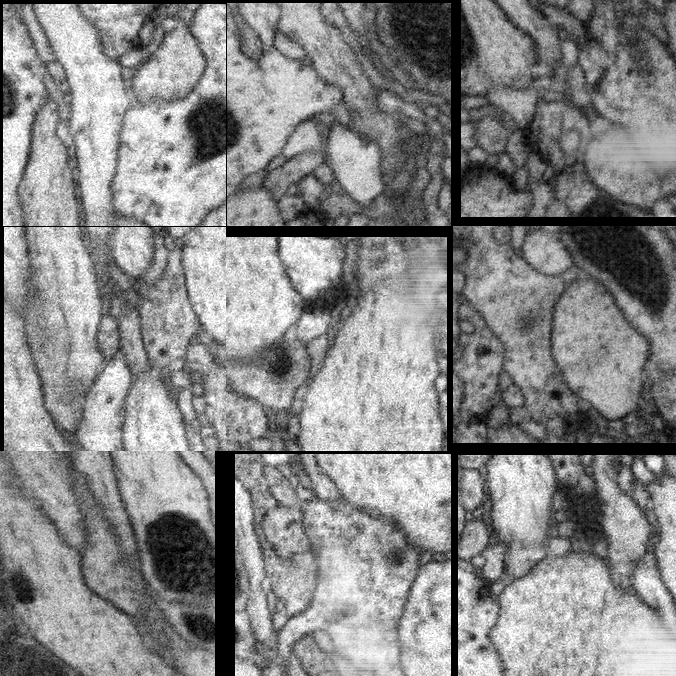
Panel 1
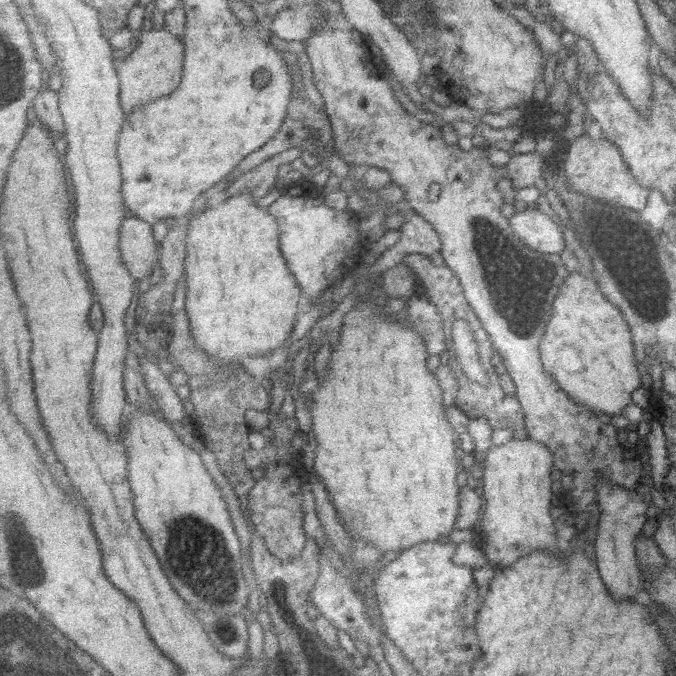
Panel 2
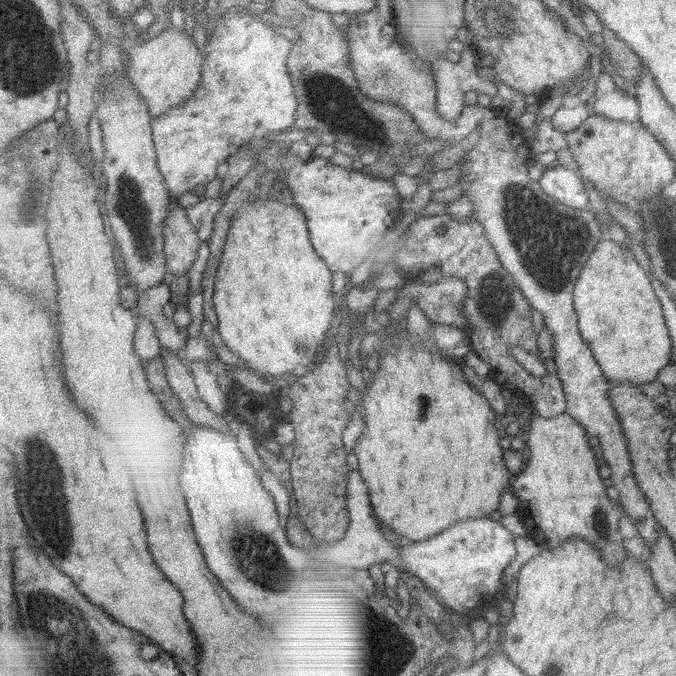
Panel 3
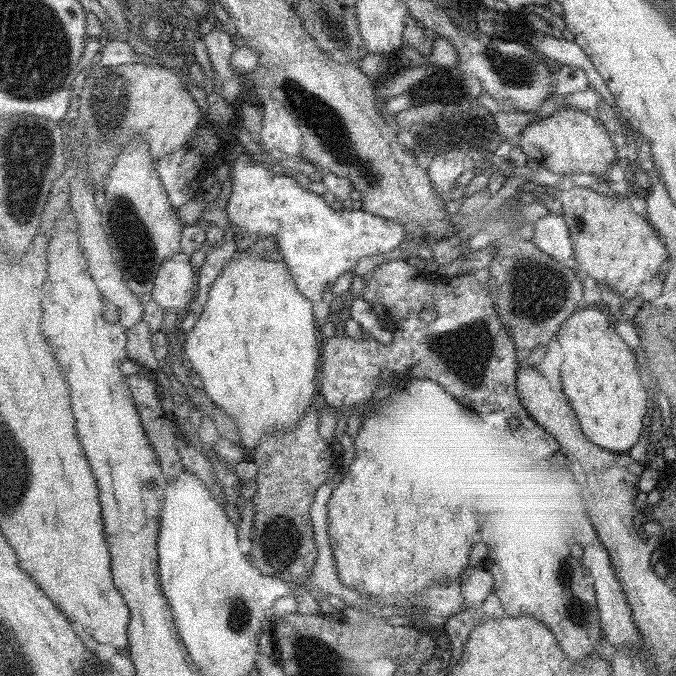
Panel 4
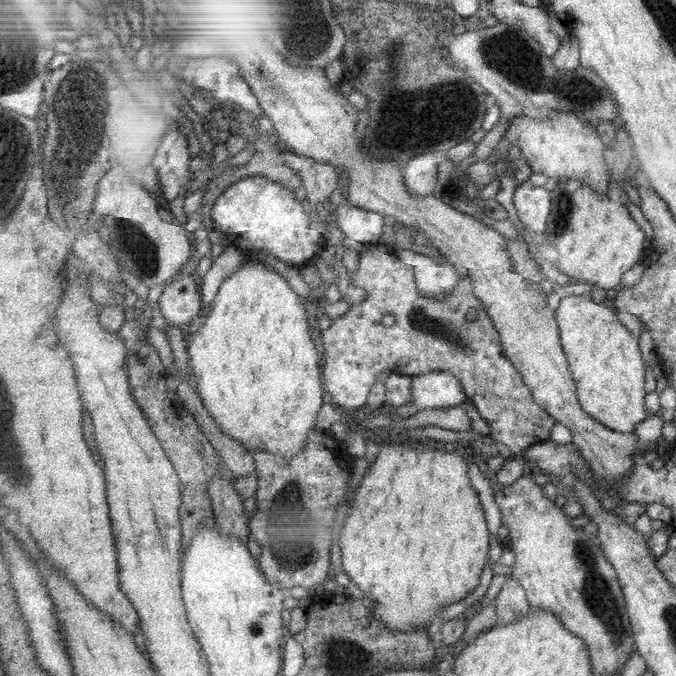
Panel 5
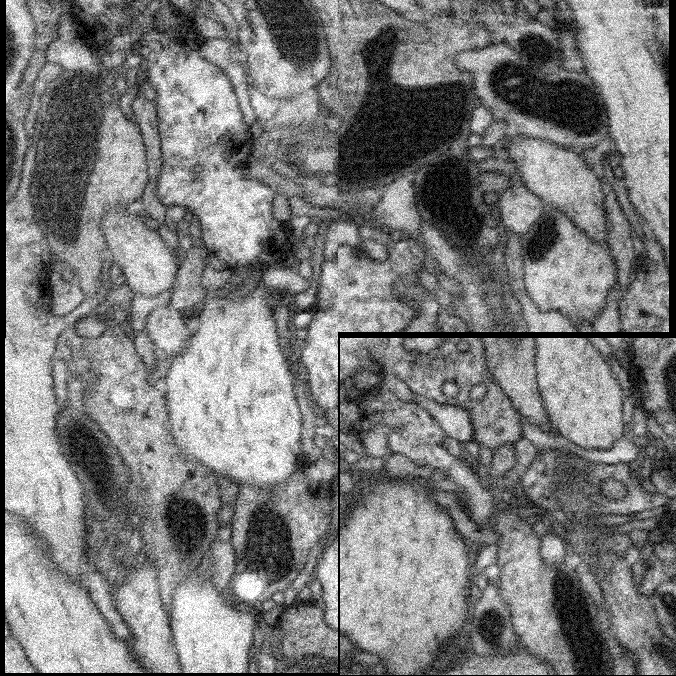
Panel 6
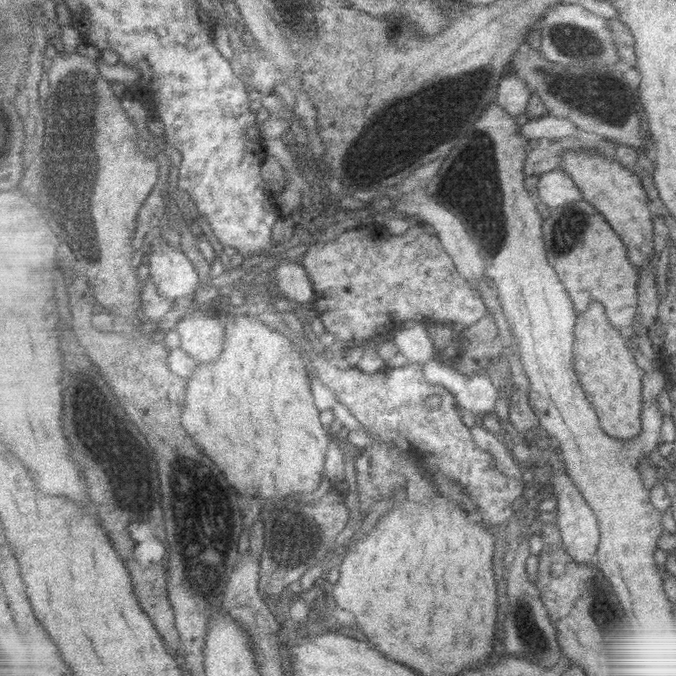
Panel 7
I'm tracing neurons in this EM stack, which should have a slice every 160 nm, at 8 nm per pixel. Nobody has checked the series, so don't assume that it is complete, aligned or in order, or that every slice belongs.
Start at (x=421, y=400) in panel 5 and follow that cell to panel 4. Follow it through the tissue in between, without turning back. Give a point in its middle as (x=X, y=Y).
(x=429, y=394)

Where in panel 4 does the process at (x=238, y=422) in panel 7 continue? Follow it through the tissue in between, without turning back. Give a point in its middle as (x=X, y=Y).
(x=256, y=348)

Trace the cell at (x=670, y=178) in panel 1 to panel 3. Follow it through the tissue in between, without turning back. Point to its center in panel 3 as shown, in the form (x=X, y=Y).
(x=623, y=160)

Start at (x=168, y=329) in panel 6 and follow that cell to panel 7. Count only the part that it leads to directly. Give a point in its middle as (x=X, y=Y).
(x=202, y=335)

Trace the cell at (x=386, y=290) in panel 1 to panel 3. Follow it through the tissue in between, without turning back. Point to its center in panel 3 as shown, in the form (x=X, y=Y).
(x=432, y=455)

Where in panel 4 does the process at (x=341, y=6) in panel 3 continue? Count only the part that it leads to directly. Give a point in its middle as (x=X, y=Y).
(x=384, y=16)

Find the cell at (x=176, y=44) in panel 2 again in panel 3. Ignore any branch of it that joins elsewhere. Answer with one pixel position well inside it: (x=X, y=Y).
(x=168, y=72)

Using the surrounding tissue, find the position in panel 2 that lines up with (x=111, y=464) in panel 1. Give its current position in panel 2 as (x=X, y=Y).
(x=118, y=453)

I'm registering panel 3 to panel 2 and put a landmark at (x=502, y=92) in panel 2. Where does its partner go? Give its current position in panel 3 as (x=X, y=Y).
(x=524, y=58)

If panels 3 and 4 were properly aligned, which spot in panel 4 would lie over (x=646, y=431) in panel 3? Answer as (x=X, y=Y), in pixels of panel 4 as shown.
(x=614, y=494)

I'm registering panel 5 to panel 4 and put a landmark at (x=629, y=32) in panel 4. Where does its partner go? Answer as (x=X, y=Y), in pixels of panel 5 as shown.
(x=601, y=6)

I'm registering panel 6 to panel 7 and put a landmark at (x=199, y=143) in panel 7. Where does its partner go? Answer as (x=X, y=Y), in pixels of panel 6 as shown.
(x=189, y=155)

